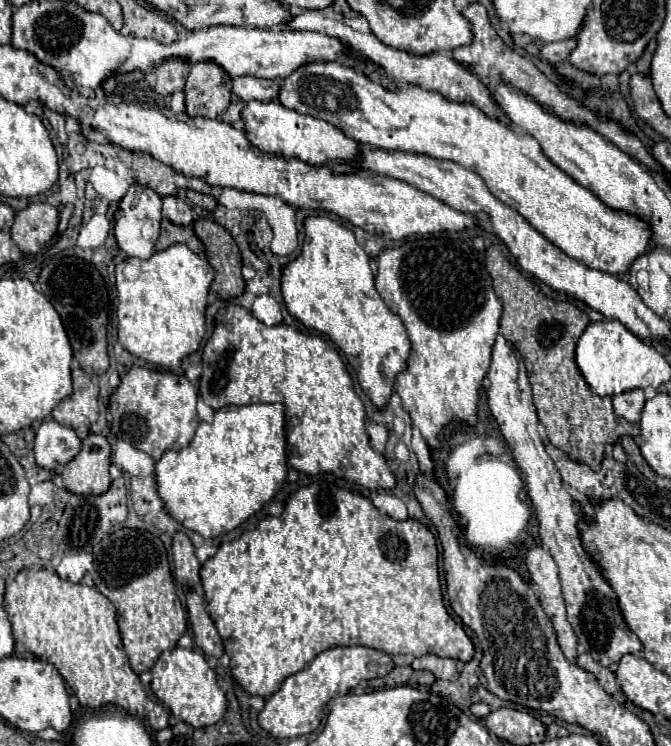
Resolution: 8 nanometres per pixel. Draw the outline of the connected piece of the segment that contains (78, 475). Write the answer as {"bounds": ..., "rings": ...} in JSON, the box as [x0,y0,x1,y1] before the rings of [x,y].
{"bounds":[62,434,110,494],"rings":[[[88,434],[82,450],[62,472],[64,486],[74,494],[104,494],[110,488],[110,442],[102,434]]]}

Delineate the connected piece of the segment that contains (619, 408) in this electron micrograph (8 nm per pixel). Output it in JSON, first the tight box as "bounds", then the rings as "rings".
{"bounds":[612,390,644,422],"rings":[[[628,390],[628,392],[622,392],[622,394],[616,394],[612,398],[612,404],[614,404],[614,412],[616,416],[622,416],[626,418],[628,422],[638,422],[640,420],[640,412],[644,408],[644,392],[642,390]]]}

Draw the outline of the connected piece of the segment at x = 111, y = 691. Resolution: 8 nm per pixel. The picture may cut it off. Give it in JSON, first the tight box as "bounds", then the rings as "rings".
{"bounds":[4,568,168,730],"rings":[[[24,568],[6,584],[4,610],[12,622],[14,638],[22,642],[28,652],[52,662],[82,706],[98,708],[118,704],[132,716],[144,718],[152,730],[168,726],[168,708],[146,696],[138,674],[134,674],[128,664],[114,604],[96,588],[62,580],[46,568],[36,572]]]}

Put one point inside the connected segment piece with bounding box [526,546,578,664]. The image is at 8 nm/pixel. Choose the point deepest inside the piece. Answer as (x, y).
(544, 573)

